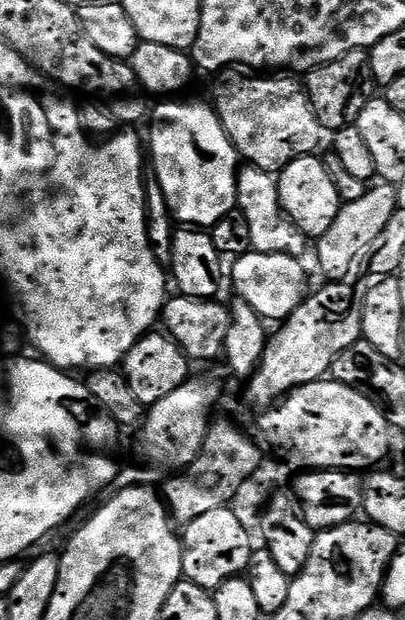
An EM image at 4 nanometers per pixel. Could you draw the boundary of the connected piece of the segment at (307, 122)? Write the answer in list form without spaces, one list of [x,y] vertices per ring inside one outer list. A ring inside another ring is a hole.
[[[227,68],[217,75],[214,82],[214,99],[212,105],[218,113],[220,124],[226,129],[227,136],[237,148],[239,155],[249,165],[260,168],[275,176],[281,174],[292,160],[304,158],[315,153],[314,150],[322,142],[324,131],[316,112],[312,108],[310,98],[306,95],[306,87],[297,77],[278,78],[282,76],[267,76],[262,72],[247,72],[242,68]]]

